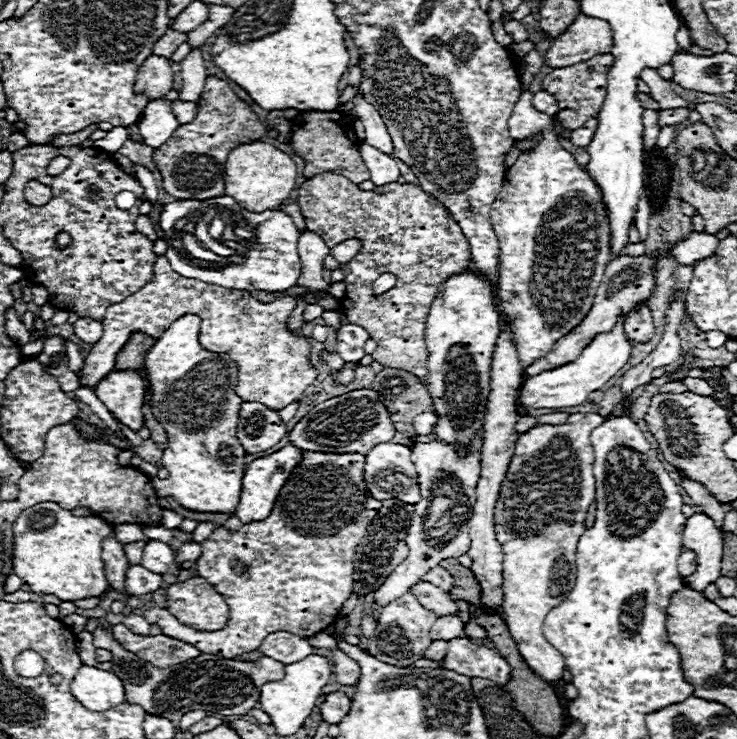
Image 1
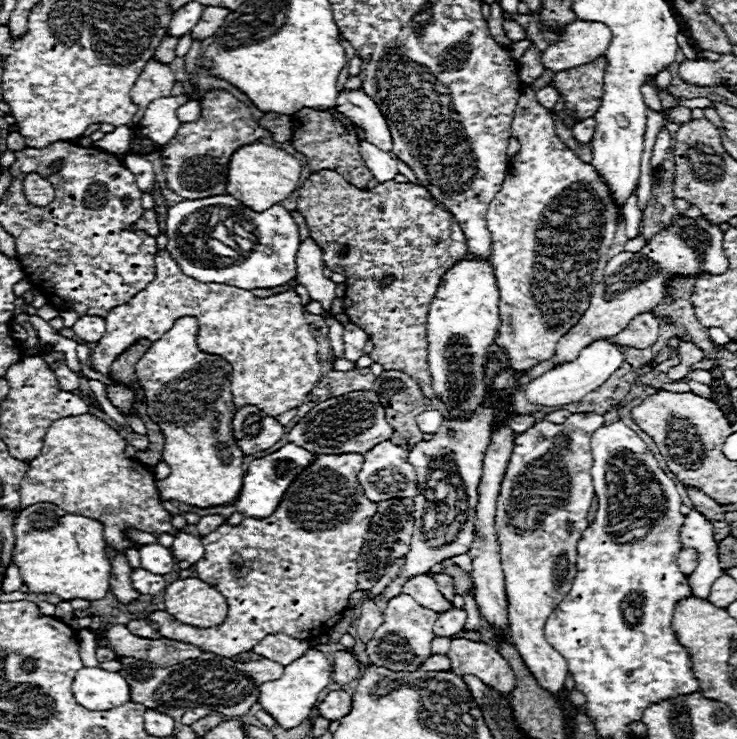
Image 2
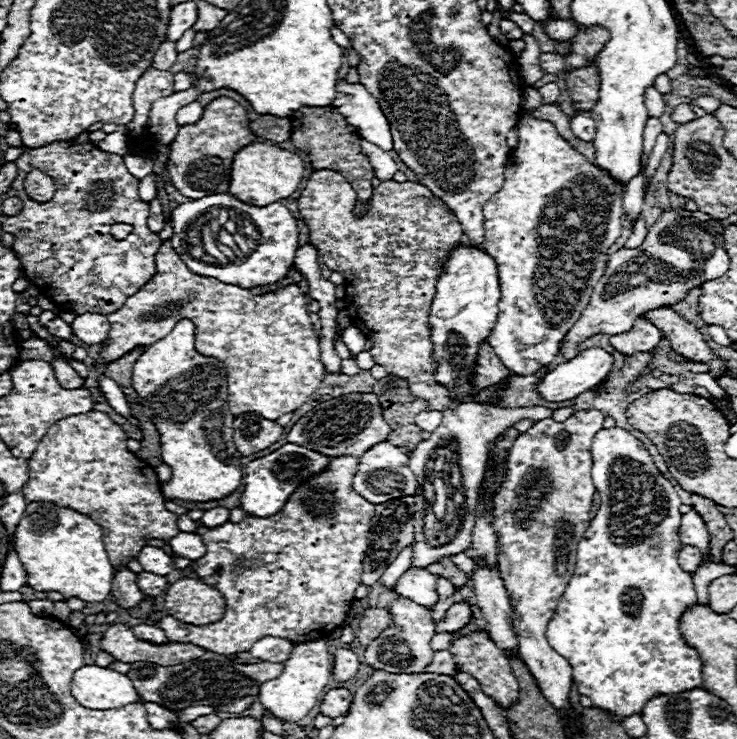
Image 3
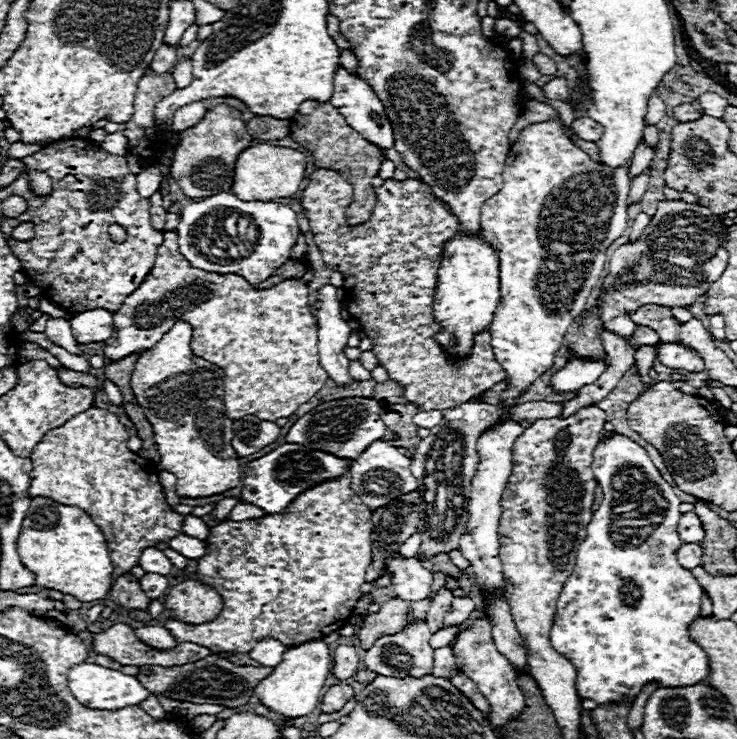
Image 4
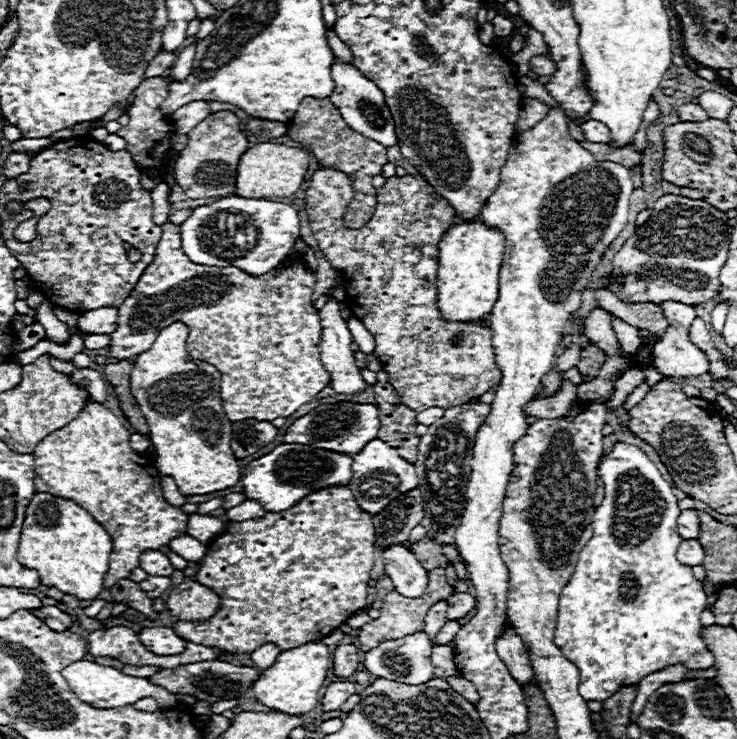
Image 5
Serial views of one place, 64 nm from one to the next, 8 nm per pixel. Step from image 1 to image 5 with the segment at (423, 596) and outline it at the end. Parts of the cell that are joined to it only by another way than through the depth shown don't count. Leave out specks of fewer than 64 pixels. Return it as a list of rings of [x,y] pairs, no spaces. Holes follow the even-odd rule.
[[[392,546],[384,554],[386,576],[392,578],[398,594],[406,598],[420,598],[428,586],[428,570],[404,546]]]

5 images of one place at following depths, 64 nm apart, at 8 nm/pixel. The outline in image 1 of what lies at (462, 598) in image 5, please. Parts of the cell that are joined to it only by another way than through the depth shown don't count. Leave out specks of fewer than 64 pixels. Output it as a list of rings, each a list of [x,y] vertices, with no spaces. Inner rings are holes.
[[[440,616],[430,630],[432,640],[452,640],[464,636],[464,624],[460,616]]]

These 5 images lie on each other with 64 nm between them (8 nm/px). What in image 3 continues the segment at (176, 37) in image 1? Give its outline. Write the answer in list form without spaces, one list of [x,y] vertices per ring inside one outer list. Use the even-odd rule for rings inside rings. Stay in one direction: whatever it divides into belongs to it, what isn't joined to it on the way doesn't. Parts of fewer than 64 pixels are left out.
[[[164,42],[164,44],[160,44],[160,48],[156,50],[156,56],[154,56],[154,60],[152,60],[152,64],[156,66],[156,68],[164,68],[164,70],[170,70],[170,66],[174,64],[174,60],[176,60],[176,56],[178,56],[178,52],[176,52],[176,42]]]

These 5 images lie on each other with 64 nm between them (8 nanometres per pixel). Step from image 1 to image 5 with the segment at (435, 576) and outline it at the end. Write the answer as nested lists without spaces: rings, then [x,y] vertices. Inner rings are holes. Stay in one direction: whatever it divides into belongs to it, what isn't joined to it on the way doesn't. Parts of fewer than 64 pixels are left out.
[[[438,600],[426,616],[426,626],[424,630],[428,632],[428,636],[436,636],[436,632],[440,632],[440,628],[446,624],[446,610],[448,610],[448,602],[446,600]]]

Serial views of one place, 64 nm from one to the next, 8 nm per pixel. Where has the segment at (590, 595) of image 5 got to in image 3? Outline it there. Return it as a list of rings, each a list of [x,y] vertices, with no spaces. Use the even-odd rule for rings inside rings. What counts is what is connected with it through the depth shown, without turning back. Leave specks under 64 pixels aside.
[[[612,426],[612,428],[604,428],[600,432],[596,432],[594,436],[594,442],[592,442],[592,480],[594,480],[594,486],[600,494],[600,510],[596,512],[594,520],[590,522],[590,528],[586,528],[580,544],[578,544],[578,562],[576,562],[576,572],[564,592],[564,596],[560,598],[560,604],[556,606],[556,612],[546,628],[546,638],[548,638],[548,644],[552,644],[552,648],[556,652],[560,652],[564,658],[568,658],[570,666],[572,666],[572,678],[576,682],[576,688],[580,694],[588,696],[592,700],[592,706],[594,708],[600,708],[602,712],[610,714],[612,718],[618,718],[618,720],[626,720],[628,716],[632,714],[640,714],[642,708],[646,706],[646,702],[654,696],[660,696],[660,694],[678,694],[678,692],[686,692],[686,690],[692,690],[692,688],[698,688],[702,686],[702,662],[700,662],[700,656],[694,648],[690,648],[680,630],[678,630],[678,620],[682,616],[682,612],[688,608],[688,604],[696,604],[696,590],[694,590],[694,584],[692,584],[692,574],[684,572],[676,558],[678,558],[678,552],[682,548],[682,542],[680,542],[680,536],[678,536],[678,526],[680,526],[680,520],[682,520],[682,514],[680,514],[680,496],[676,494],[674,486],[670,480],[664,478],[664,474],[656,468],[650,452],[644,448],[644,444],[634,438],[628,430],[624,428],[618,428],[618,426]]]

